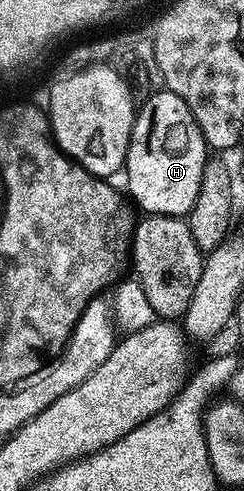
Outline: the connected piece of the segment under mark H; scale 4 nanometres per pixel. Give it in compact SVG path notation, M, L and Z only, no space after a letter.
M155 89L137 111L126 153L125 189L128 194L130 189L133 205L147 215L186 216L196 202L207 161L208 147L188 104L176 92Z

